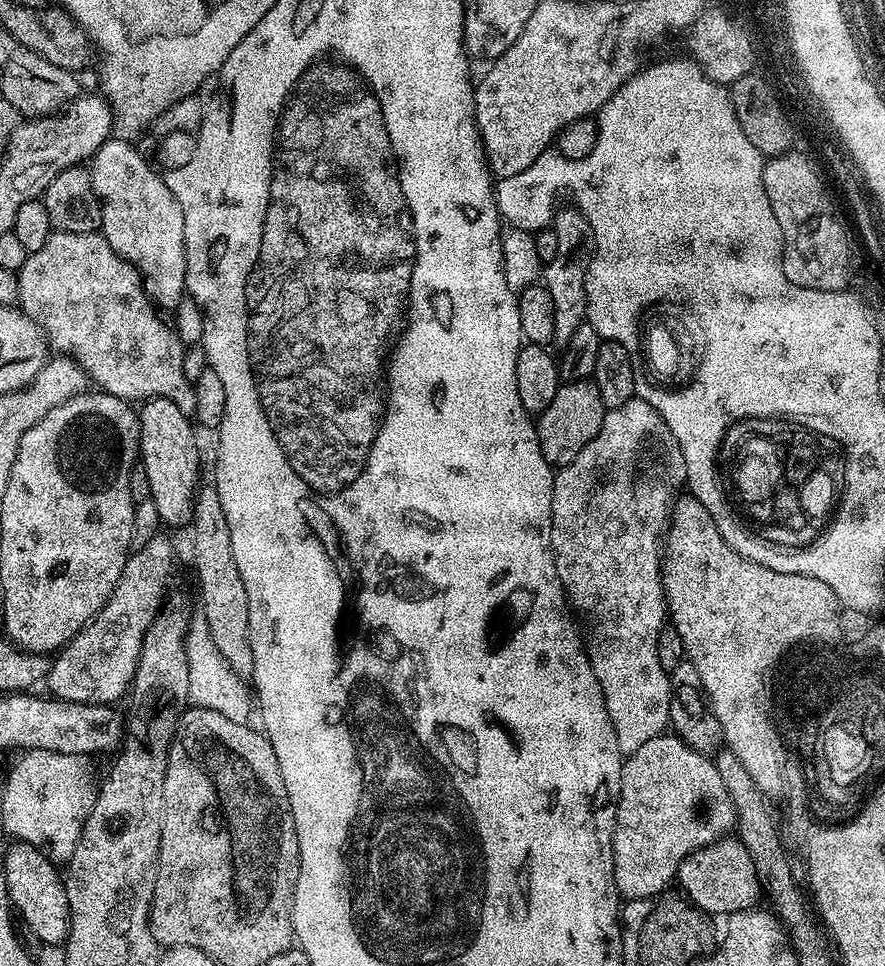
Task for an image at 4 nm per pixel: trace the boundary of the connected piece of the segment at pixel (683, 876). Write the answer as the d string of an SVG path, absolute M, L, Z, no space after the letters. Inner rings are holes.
M736 838L716 840L713 844L707 844L705 848L691 852L680 863L680 869L676 871L676 880L685 892L681 893L688 903L712 918L727 918L733 912L745 912L762 896L762 886L756 877L754 862L746 846Z

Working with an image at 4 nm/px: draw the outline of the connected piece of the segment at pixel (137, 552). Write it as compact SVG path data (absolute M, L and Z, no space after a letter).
M157 534L146 542L146 546L129 551L126 566L122 566L122 574L118 578L118 586L110 594L108 604L99 614L82 629L72 641L65 644L62 651L51 661L46 685L57 700L69 700L74 704L106 704L115 705L115 700L123 701L129 695L132 679L138 666L138 658L142 650L142 642L150 622L154 622L156 613L166 599L169 587L168 575L172 572L172 544Z

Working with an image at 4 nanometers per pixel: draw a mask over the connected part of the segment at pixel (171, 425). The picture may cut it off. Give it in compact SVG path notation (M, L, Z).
M155 396L139 405L140 454L146 478L150 478L150 498L158 506L161 525L187 525L192 518L192 504L200 480L200 452L196 449L196 436L192 433L193 421L174 402Z

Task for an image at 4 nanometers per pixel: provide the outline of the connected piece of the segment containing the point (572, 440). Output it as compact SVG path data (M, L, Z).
M595 379L569 380L561 383L558 394L554 394L553 400L550 401L550 406L546 406L546 410L539 413L535 421L538 442L542 446L546 462L556 470L574 462L574 458L582 454L582 446L586 446L586 442L590 442L594 434L598 434L605 411L602 394L598 394Z

